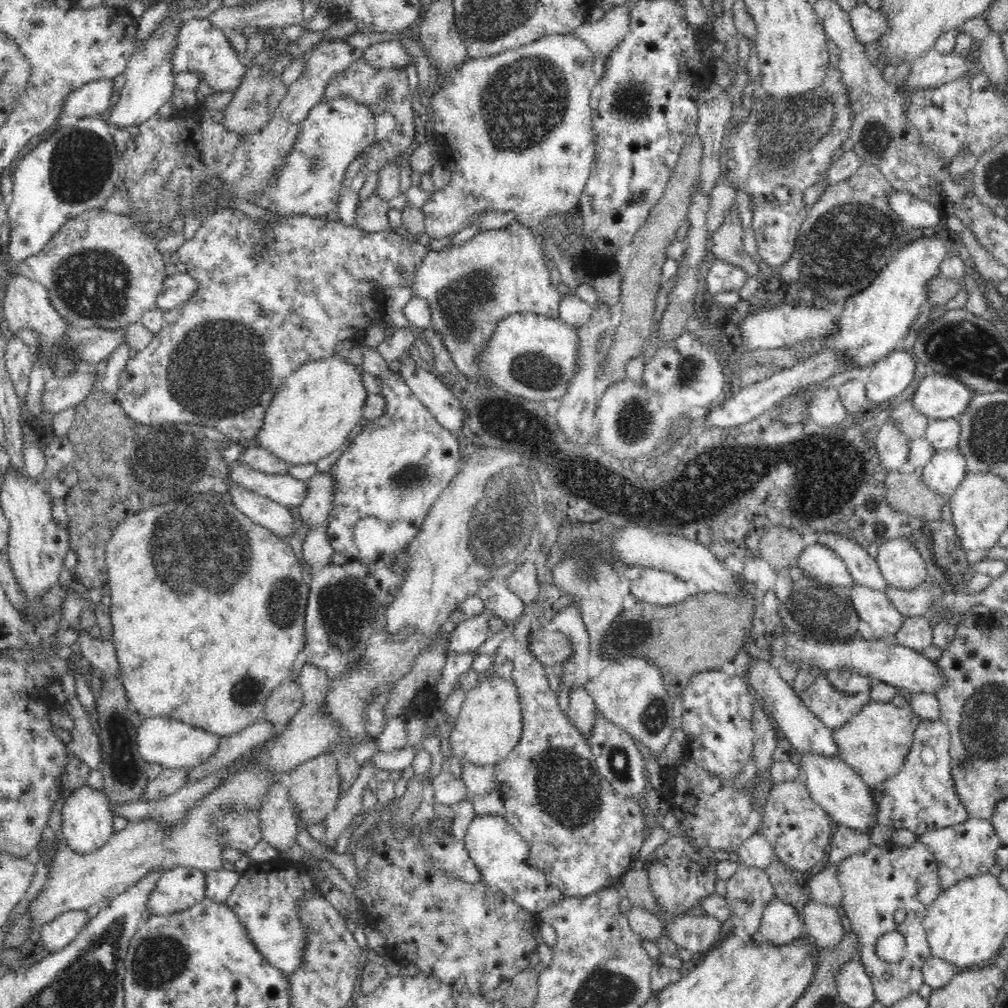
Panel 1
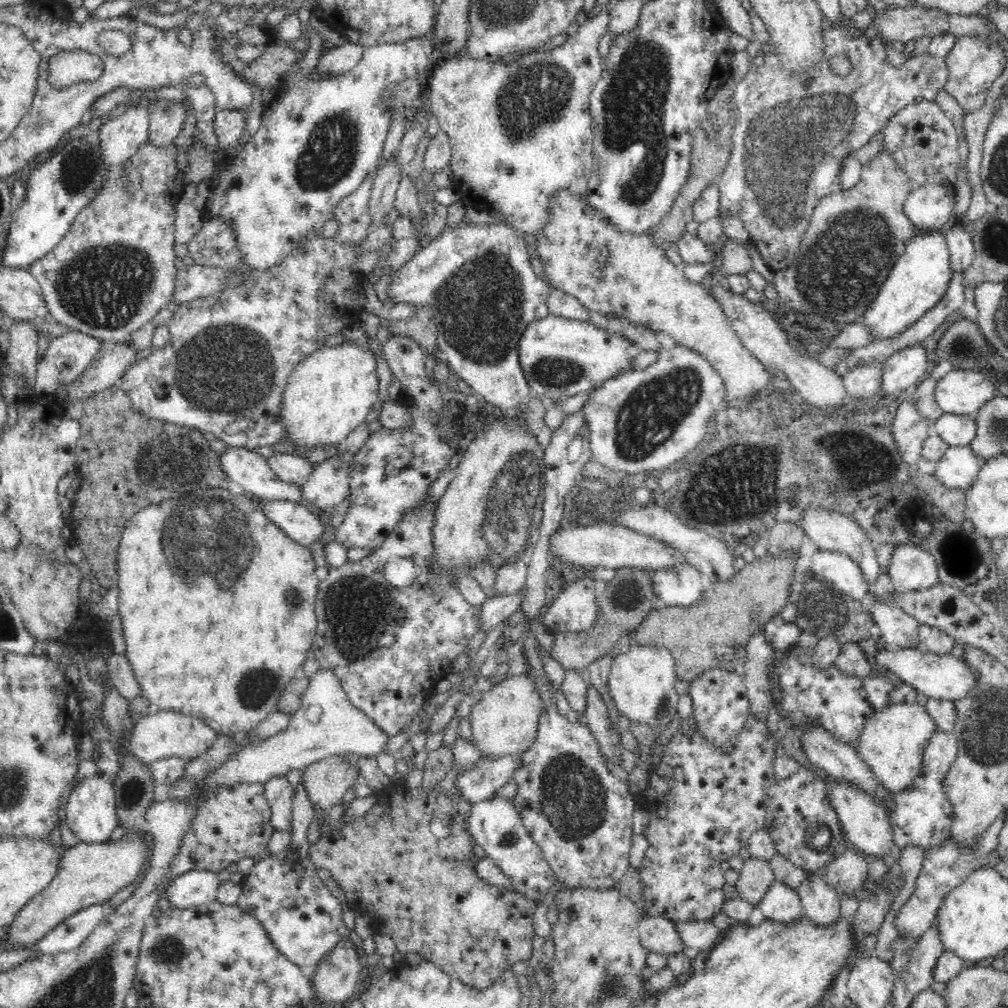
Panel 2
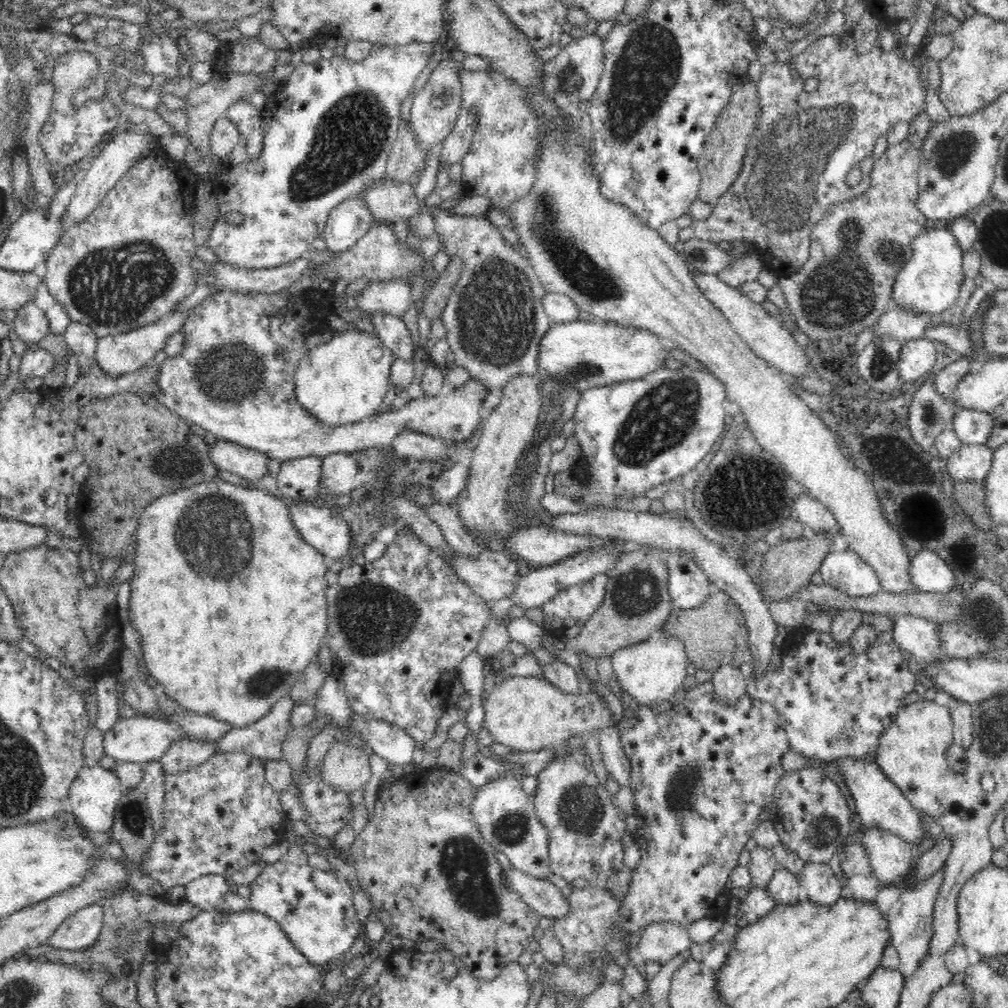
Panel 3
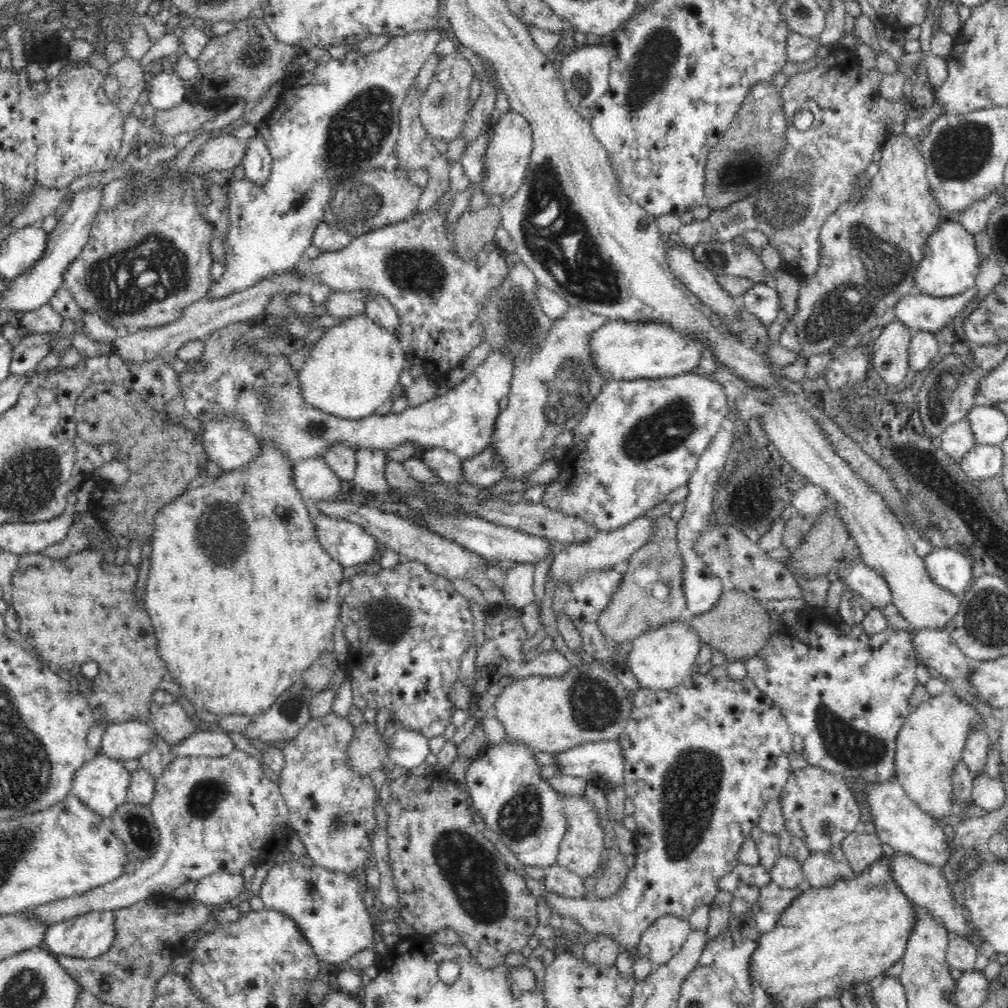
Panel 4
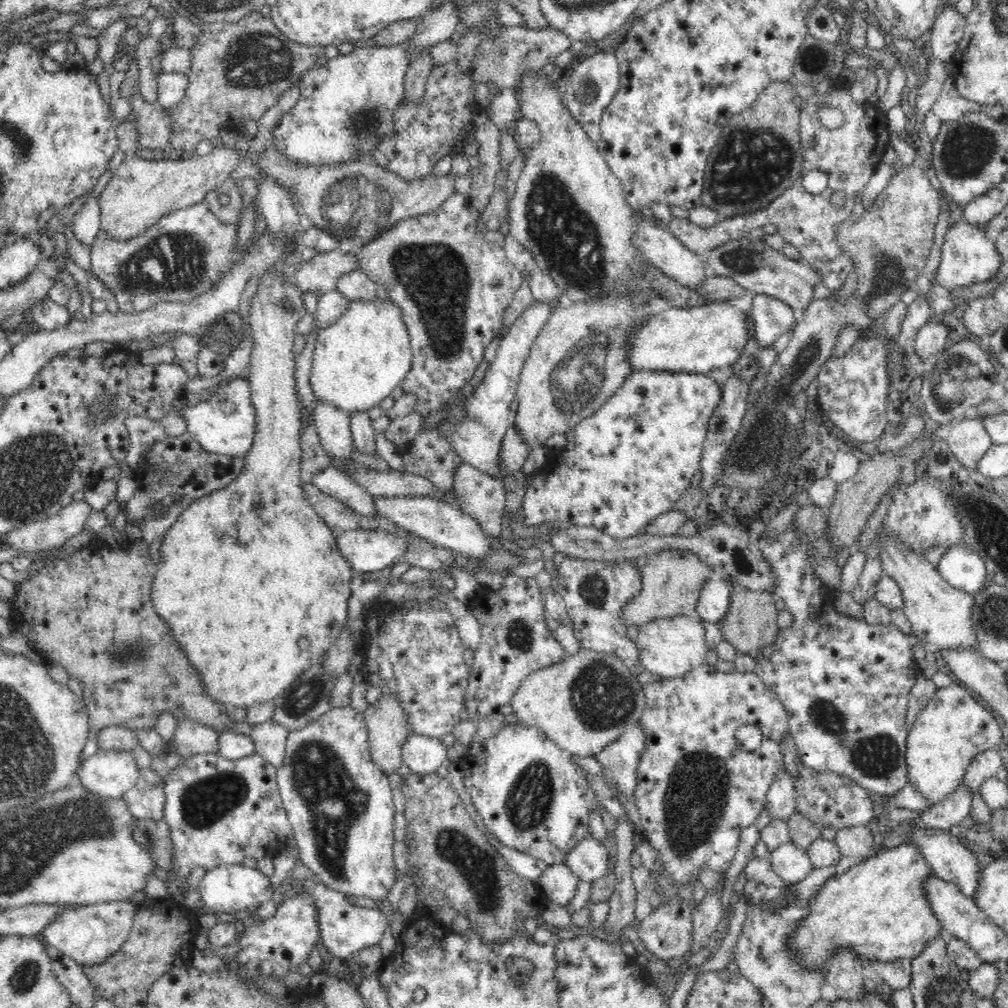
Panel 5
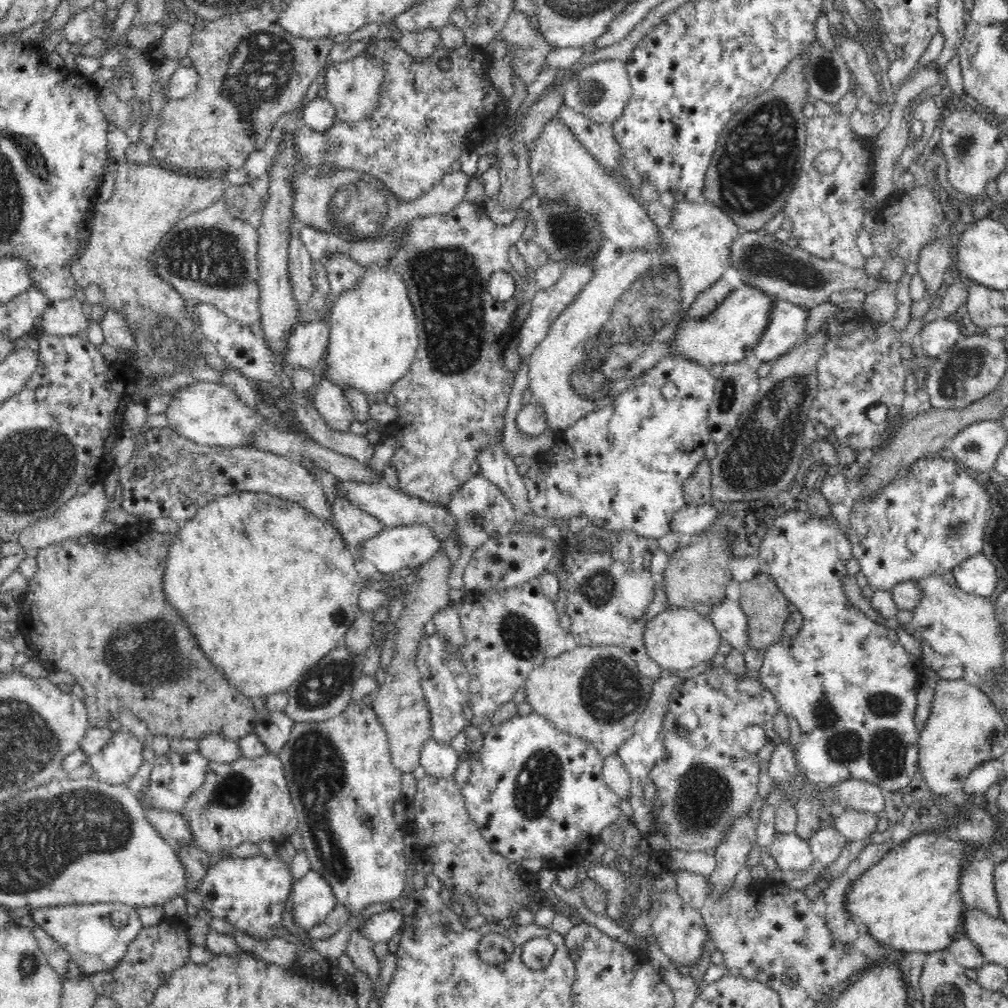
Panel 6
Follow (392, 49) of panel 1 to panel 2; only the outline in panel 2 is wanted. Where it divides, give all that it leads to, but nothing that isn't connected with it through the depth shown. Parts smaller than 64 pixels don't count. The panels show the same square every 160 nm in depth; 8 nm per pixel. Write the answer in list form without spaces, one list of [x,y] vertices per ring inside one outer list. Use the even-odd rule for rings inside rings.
[[[426,37],[416,38],[408,42],[402,43],[385,43],[382,45],[375,45],[366,47],[364,49],[362,58],[358,61],[358,64],[354,66],[350,72],[342,74],[342,76],[331,76],[331,74],[324,74],[319,76],[315,74],[313,70],[301,70],[297,66],[293,65],[292,74],[285,78],[285,94],[280,98],[278,107],[274,111],[271,111],[268,115],[263,116],[262,122],[258,131],[247,142],[243,149],[235,156],[228,164],[224,164],[220,168],[222,172],[222,182],[217,181],[213,188],[213,196],[208,206],[208,216],[222,217],[224,221],[228,221],[234,229],[234,237],[236,238],[240,255],[242,255],[242,261],[246,265],[264,271],[265,269],[272,268],[280,264],[294,248],[298,248],[298,245],[302,240],[306,240],[310,233],[318,233],[322,226],[326,224],[326,221],[333,217],[334,210],[336,210],[337,204],[348,194],[353,193],[359,188],[362,181],[371,181],[374,174],[377,172],[377,164],[382,156],[384,143],[388,134],[388,127],[390,126],[390,116],[393,115],[394,109],[388,109],[384,102],[389,100],[389,96],[392,92],[396,92],[393,88],[396,84],[402,84],[402,82],[408,79],[424,79],[424,72],[430,65],[432,52],[434,52],[434,44],[428,41]]]

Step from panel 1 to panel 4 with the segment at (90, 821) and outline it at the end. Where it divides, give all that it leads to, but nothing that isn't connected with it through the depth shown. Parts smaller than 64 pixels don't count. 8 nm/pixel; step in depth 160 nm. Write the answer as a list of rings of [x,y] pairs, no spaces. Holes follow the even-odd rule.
[[[104,753],[91,755],[82,768],[77,770],[73,778],[71,792],[74,793],[90,810],[100,816],[110,817],[111,814],[128,798],[130,784],[129,772],[122,761],[106,756]]]

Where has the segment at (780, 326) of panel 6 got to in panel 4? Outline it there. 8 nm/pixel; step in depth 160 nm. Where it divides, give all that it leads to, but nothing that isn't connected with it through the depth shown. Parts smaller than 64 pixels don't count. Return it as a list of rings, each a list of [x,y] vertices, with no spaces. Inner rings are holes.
[[[752,283],[752,286],[740,298],[743,299],[743,306],[756,315],[766,329],[774,320],[781,320],[781,302],[775,286]]]

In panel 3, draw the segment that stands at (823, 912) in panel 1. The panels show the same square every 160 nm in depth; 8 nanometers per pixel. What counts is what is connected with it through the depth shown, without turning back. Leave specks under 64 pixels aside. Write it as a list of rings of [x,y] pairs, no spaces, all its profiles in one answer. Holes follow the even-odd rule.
[[[828,863],[805,864],[798,875],[803,897],[822,906],[832,906],[840,898],[842,886]]]

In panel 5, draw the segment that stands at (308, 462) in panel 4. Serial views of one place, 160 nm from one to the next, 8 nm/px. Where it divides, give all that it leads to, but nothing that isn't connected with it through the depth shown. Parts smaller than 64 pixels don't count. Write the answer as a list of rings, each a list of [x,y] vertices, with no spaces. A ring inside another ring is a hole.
[[[332,465],[316,472],[308,482],[365,518],[377,515],[375,498],[346,473]]]

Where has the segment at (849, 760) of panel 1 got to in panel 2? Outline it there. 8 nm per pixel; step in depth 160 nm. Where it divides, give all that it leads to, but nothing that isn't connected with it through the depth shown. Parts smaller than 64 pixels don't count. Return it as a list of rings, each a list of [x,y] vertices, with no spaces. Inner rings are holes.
[[[917,702],[889,704],[869,718],[854,748],[858,756],[870,765],[875,779],[892,793],[897,793],[909,789],[921,773],[925,746],[936,732],[938,727],[924,706]]]

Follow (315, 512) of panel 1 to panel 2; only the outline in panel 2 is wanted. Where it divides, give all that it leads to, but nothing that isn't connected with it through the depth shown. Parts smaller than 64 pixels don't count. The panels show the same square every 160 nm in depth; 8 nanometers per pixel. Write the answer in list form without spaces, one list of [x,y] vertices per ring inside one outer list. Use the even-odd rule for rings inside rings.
[[[338,456],[318,464],[302,489],[303,503],[316,512],[330,510],[344,502],[350,488],[350,467]]]

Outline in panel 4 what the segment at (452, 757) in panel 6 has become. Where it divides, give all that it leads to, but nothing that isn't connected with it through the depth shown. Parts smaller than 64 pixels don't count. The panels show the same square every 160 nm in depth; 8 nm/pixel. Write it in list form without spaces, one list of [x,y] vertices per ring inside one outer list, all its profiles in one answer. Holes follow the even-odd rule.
[[[400,728],[394,735],[385,740],[388,756],[398,766],[404,766],[408,770],[420,766],[430,753],[428,741],[425,736],[413,730]]]

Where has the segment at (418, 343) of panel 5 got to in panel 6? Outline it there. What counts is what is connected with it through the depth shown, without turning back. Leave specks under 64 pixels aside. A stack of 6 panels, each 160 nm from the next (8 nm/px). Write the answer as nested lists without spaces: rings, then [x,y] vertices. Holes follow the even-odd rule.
[[[460,201],[450,212],[446,214],[436,214],[425,217],[416,217],[410,220],[405,230],[405,237],[402,240],[402,246],[396,250],[396,252],[390,256],[385,264],[390,270],[395,270],[406,283],[408,294],[415,310],[417,329],[419,336],[419,345],[417,348],[416,358],[412,362],[408,372],[392,384],[390,393],[393,394],[396,399],[396,407],[398,407],[398,418],[390,425],[385,425],[386,433],[393,436],[399,443],[398,449],[395,451],[394,457],[391,458],[390,465],[396,469],[398,473],[399,489],[409,496],[414,496],[423,501],[434,501],[442,503],[442,506],[447,506],[453,494],[460,489],[468,478],[479,474],[478,456],[492,444],[492,442],[503,442],[504,428],[505,428],[505,416],[507,406],[509,404],[510,391],[512,390],[512,384],[516,373],[509,371],[504,366],[503,352],[508,347],[508,344],[516,339],[519,331],[518,328],[514,329],[514,314],[518,310],[520,294],[524,290],[525,282],[514,267],[512,263],[508,261],[508,250],[510,246],[514,245],[519,239],[522,238],[522,234],[527,234],[530,229],[530,225],[525,219],[516,217],[511,224],[498,225],[494,223],[488,217],[486,213],[485,205],[478,202],[469,203],[467,201]],[[498,270],[504,270],[512,276],[515,280],[515,293],[509,300],[500,302],[495,300],[488,292],[488,280],[494,272]]]

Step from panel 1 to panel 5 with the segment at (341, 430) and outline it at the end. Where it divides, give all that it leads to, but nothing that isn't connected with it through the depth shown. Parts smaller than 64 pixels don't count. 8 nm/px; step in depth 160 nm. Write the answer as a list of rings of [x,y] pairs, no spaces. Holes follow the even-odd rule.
[[[381,293],[376,300],[352,300],[332,326],[318,332],[310,386],[318,401],[352,414],[378,406],[401,386],[413,363],[408,329],[401,310]]]

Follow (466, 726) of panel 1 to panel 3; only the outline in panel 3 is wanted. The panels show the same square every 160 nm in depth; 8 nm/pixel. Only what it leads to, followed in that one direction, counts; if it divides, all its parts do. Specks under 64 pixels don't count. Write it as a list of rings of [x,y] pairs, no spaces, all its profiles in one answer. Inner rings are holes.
[[[530,675],[504,679],[483,701],[483,709],[483,726],[492,734],[493,740],[506,748],[524,752],[558,749],[575,734],[581,734],[582,738],[589,734],[598,736],[602,730],[619,725],[598,693],[583,688],[578,694],[566,694],[545,678]]]

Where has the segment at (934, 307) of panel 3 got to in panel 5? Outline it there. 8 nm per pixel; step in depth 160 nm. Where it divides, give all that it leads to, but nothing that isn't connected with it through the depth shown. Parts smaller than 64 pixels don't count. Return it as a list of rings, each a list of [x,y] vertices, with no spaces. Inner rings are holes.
[[[964,220],[953,221],[944,236],[941,248],[941,262],[936,274],[930,275],[934,289],[947,293],[956,288],[975,285],[990,280],[1001,265],[1001,256],[996,242],[986,237],[984,228],[966,223]]]

